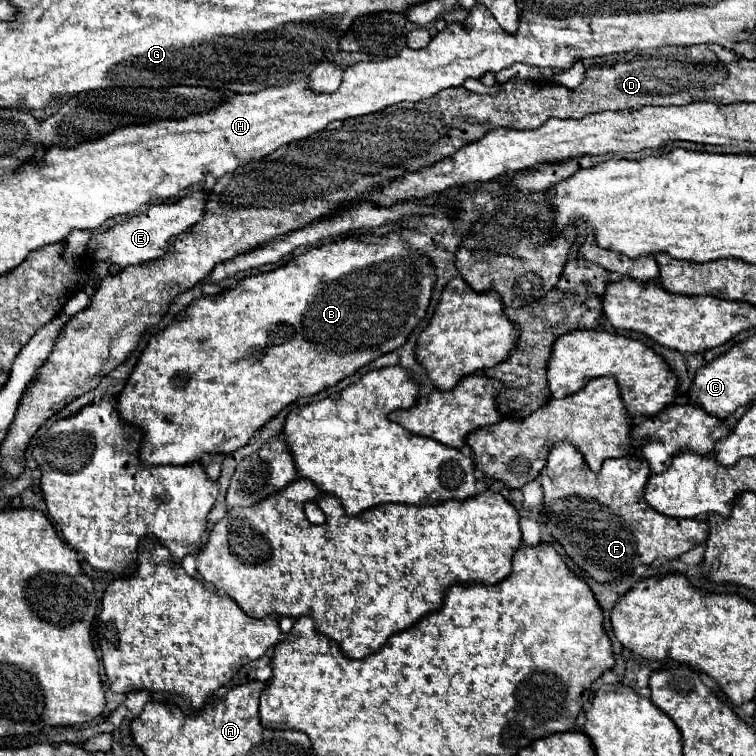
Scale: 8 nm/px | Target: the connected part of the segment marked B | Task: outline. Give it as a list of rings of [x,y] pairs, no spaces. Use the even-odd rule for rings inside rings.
[[[361,234],[361,236],[345,236],[345,238],[339,238],[325,246],[311,248],[311,250],[303,252],[301,256],[289,260],[287,266],[279,266],[277,270],[271,270],[271,272],[259,272],[255,276],[247,276],[231,290],[225,290],[217,296],[203,296],[203,298],[195,300],[183,312],[179,312],[167,328],[163,328],[161,332],[157,332],[149,338],[145,350],[141,352],[137,364],[133,366],[129,380],[125,382],[125,388],[117,396],[117,410],[119,410],[121,418],[127,424],[133,424],[141,430],[141,448],[139,448],[141,464],[145,464],[145,466],[163,466],[163,464],[185,466],[185,464],[199,462],[205,454],[227,456],[227,454],[239,450],[241,446],[245,446],[249,442],[249,438],[267,420],[271,420],[277,412],[281,412],[291,402],[295,402],[303,396],[319,394],[321,390],[335,386],[339,380],[351,376],[361,366],[373,362],[381,354],[393,352],[399,346],[403,346],[407,336],[413,332],[413,328],[425,316],[433,284],[435,284],[433,264],[423,254],[409,250],[399,234],[389,234],[389,236]]]

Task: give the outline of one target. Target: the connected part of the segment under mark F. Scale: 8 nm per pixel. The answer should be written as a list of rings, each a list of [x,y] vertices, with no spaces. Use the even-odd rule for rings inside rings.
[[[555,444],[547,456],[547,464],[539,474],[543,486],[543,522],[549,536],[561,544],[565,554],[595,582],[613,582],[619,580],[635,570],[641,564],[653,564],[655,560],[675,560],[681,554],[689,552],[691,548],[703,544],[707,540],[707,524],[696,519],[667,518],[653,510],[645,498],[645,484],[649,478],[649,466],[645,460],[637,460],[637,456],[623,456],[623,458],[609,458],[603,462],[601,470],[595,474],[587,468],[581,454],[571,444]]]

